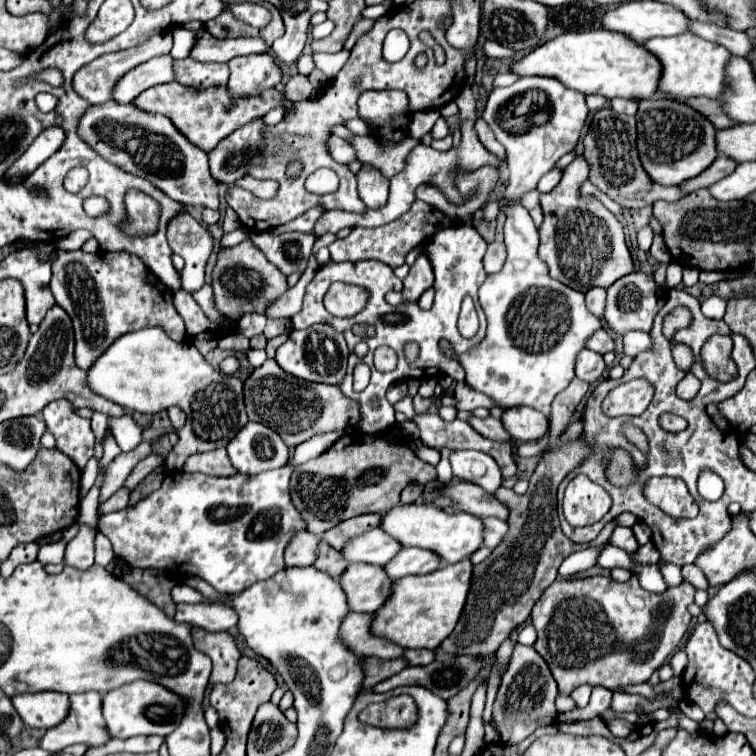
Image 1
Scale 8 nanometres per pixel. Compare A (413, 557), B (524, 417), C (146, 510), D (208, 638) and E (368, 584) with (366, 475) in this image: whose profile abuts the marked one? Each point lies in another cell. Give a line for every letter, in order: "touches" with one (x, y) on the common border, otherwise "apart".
A: apart
B: apart
C: touches (290, 480)
D: apart
E: apart

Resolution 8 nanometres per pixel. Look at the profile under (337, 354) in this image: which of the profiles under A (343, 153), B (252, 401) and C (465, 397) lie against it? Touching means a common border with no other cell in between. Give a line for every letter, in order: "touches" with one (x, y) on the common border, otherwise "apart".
A: apart
B: touches (301, 377)
C: apart

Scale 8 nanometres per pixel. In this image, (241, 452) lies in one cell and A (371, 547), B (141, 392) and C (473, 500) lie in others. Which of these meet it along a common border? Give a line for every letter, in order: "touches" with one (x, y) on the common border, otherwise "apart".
A: apart
B: touches (238, 432)
C: apart

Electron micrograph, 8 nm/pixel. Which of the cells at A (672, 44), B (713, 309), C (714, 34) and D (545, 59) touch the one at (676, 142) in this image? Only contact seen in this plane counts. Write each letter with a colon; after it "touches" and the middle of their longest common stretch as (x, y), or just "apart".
A: touches (672, 97)
B: apart
C: apart
D: touches (649, 98)

